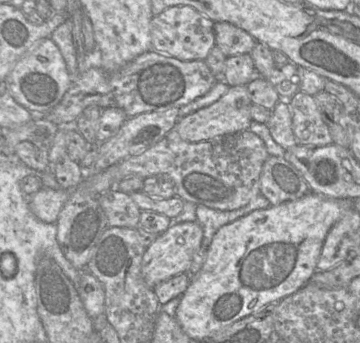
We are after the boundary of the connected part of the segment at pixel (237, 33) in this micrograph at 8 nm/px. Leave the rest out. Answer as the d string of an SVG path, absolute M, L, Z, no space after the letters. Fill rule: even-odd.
M228 22L214 23L215 45L226 57L250 54L256 40L246 31Z

